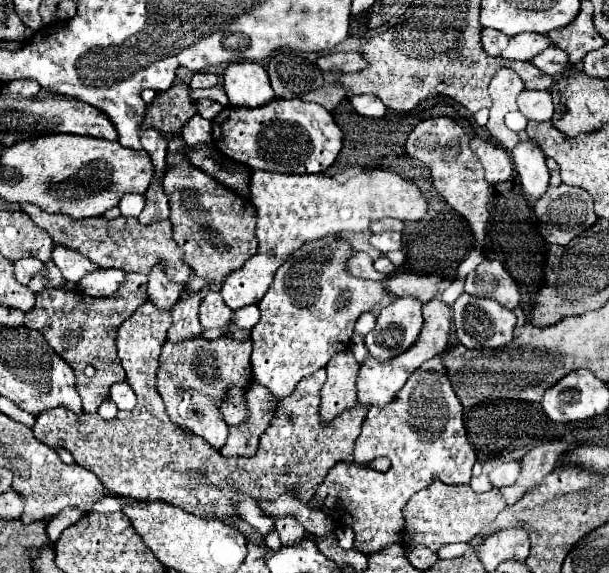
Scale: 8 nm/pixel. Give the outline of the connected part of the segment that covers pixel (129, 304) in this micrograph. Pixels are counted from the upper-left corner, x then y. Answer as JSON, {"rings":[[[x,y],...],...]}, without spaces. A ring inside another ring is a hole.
{"rings":[[[127,274],[121,288],[109,298],[95,298],[81,292],[63,292],[45,288],[35,294],[35,308],[25,314],[25,326],[41,332],[47,344],[75,370],[75,384],[83,400],[85,412],[95,412],[103,400],[109,398],[109,390],[115,382],[125,380],[125,370],[117,358],[115,334],[123,320],[127,320],[143,302],[147,302],[147,278],[145,274]],[[85,366],[95,366],[95,376],[85,376]]]}

